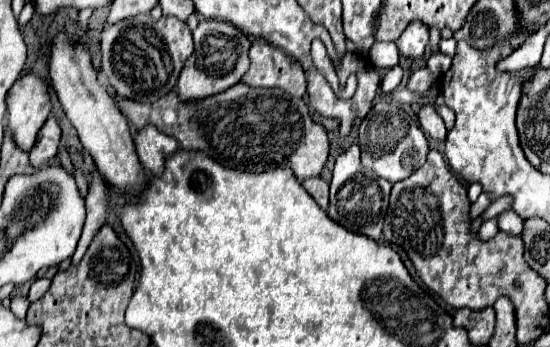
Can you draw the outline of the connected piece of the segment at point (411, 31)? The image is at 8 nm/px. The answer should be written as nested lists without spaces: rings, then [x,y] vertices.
[[[412,22],[408,24],[408,28],[402,32],[402,36],[398,38],[398,50],[402,58],[408,60],[416,60],[424,54],[429,43],[429,28],[424,26],[422,22]]]

